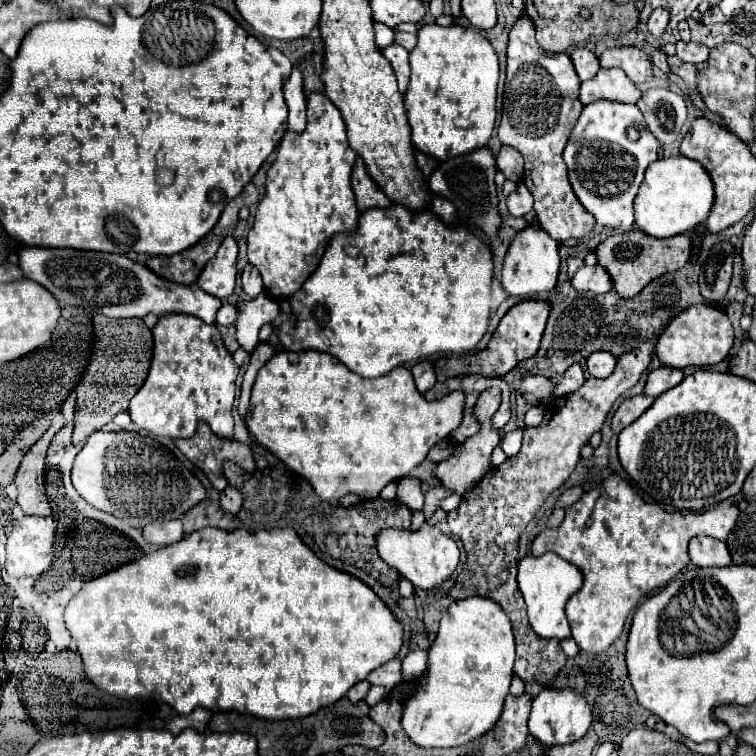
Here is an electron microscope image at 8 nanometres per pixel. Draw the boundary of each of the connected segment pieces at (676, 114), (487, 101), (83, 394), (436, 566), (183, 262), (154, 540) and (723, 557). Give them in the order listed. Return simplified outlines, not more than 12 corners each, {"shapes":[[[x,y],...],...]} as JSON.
{"shapes":[[[642,92],[636,106],[660,144],[672,144],[686,120],[682,96]],[[424,24],[404,108],[420,152],[484,148],[498,56],[474,28]],[[92,316],[72,444],[128,410],[152,358],[140,318]],[[436,526],[386,528],[384,562],[414,588],[438,590],[458,566],[458,546]],[[254,182],[224,208],[204,240],[180,254],[146,260],[154,274],[194,284],[220,242],[234,234],[238,210],[258,202]],[[180,520],[142,528],[150,544],[168,546],[184,538]],[[712,536],[690,540],[694,566],[728,566],[732,556],[722,540]]]}

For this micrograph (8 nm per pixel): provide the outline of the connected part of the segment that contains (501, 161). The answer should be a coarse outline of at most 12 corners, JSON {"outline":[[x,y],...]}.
{"outline":[[504,144],[496,156],[498,170],[508,180],[520,182],[524,158]]}

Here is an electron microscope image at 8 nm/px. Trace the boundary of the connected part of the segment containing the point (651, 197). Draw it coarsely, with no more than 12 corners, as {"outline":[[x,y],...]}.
{"outline":[[682,154],[646,170],[636,226],[694,230],[714,204],[710,174]]}

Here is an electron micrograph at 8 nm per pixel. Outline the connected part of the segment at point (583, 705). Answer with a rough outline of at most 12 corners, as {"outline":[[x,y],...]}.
{"outline":[[544,688],[530,734],[544,746],[580,740],[592,710],[574,688]]}

